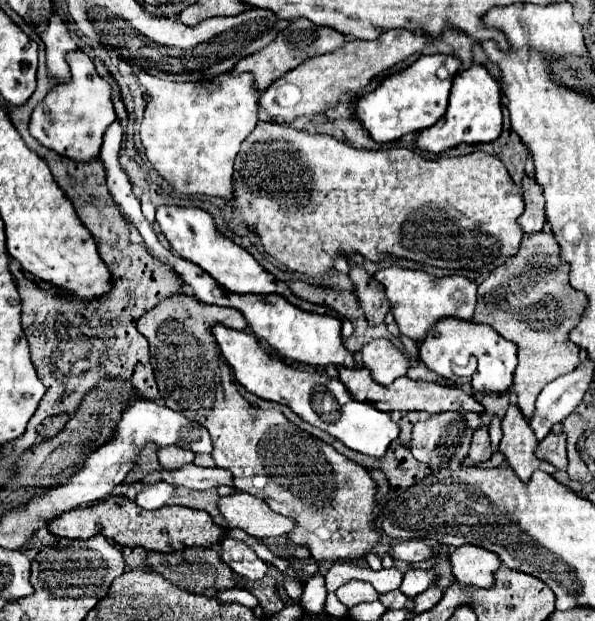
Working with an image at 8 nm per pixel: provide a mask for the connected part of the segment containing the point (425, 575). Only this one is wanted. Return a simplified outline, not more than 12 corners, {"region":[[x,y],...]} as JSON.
{"region":[[432,569],[406,571],[400,589],[414,597],[434,585]]}

